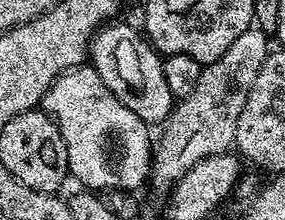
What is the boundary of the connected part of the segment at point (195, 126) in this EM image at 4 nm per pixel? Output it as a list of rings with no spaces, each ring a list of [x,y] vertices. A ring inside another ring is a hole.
[[[247,28],[245,34],[240,34],[233,46],[221,54],[221,58],[204,67],[193,94],[172,107],[171,115],[162,125],[163,133],[157,136],[153,148],[149,177],[152,185],[155,183],[159,188],[170,190],[186,172],[197,166],[197,162],[210,156],[223,156],[234,145],[237,118],[241,118],[241,110],[245,110],[245,98],[249,98],[249,90],[253,90],[253,82],[257,82],[257,74],[261,74],[261,66],[269,51],[267,40],[268,33],[260,28]]]

